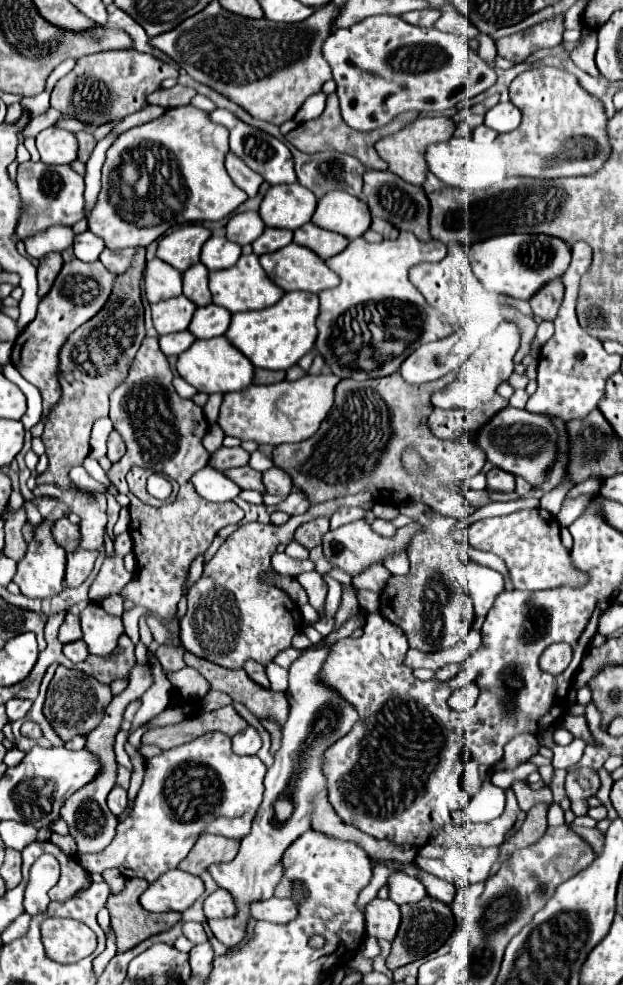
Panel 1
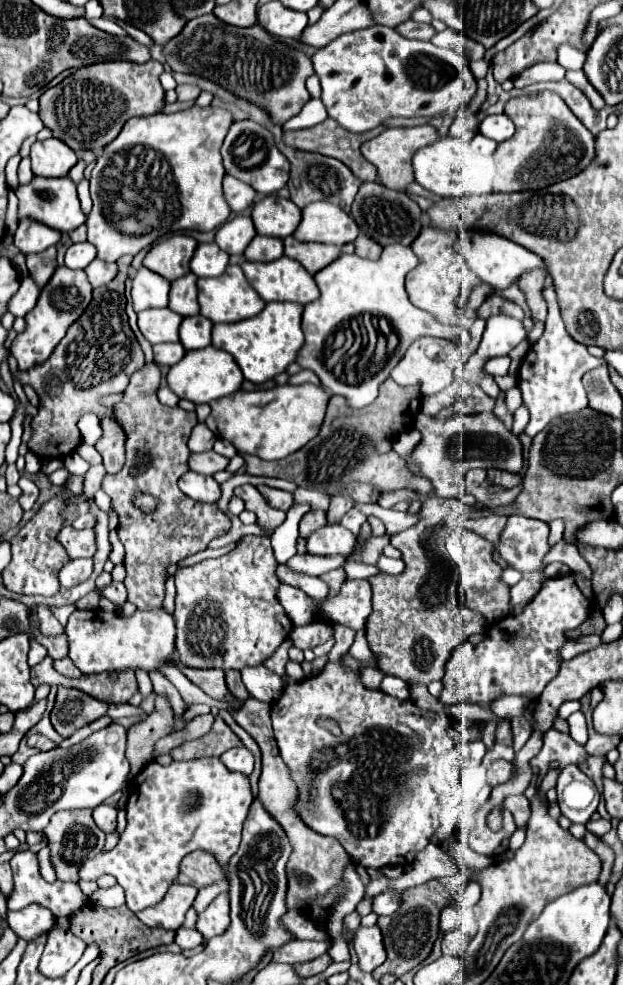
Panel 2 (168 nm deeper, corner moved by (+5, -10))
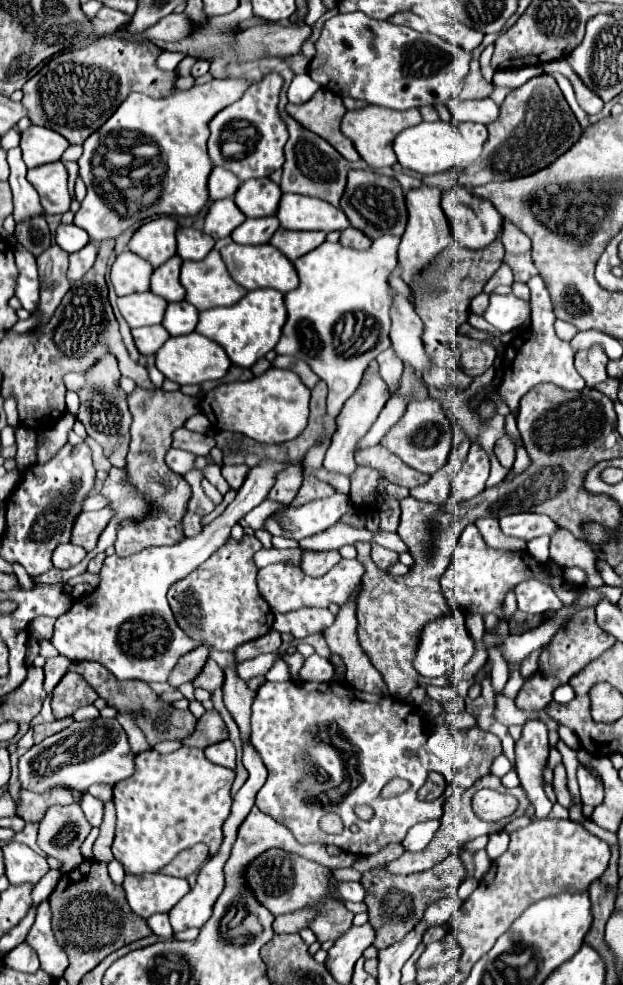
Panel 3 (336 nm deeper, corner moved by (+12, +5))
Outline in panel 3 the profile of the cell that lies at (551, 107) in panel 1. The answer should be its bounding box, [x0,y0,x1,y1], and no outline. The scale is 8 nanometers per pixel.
[458,74,582,188]

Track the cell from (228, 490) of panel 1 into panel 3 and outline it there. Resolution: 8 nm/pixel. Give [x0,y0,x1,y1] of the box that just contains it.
[166,448,194,474]

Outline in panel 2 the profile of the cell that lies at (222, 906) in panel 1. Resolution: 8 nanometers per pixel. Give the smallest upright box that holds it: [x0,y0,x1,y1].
[197,893,231,939]

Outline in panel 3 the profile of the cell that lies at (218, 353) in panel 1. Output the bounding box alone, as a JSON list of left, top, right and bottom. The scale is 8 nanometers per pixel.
[156,332,230,384]

